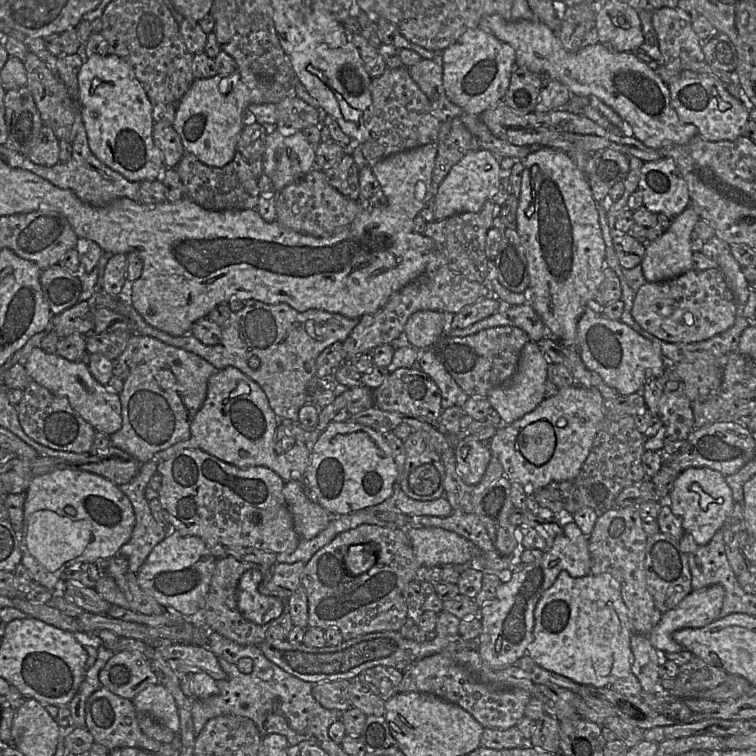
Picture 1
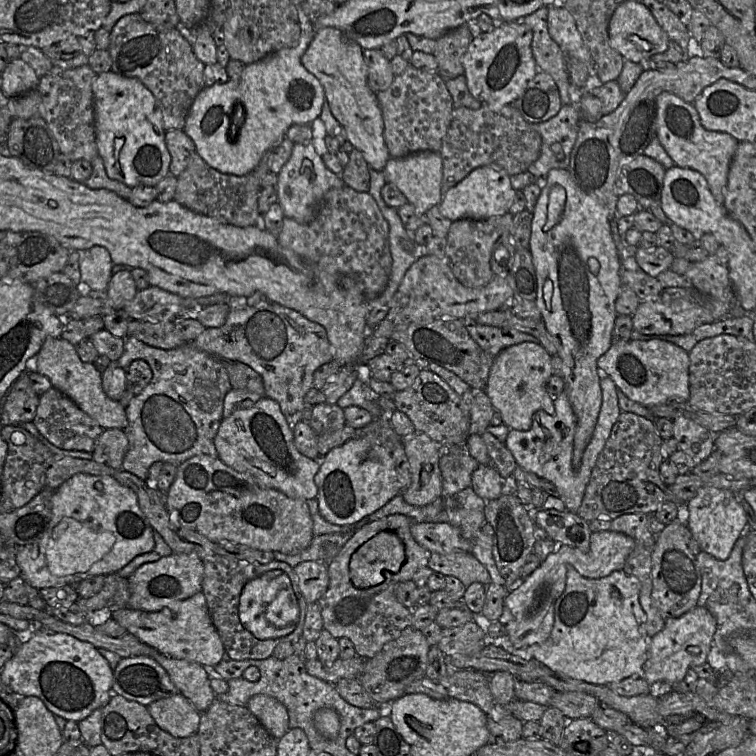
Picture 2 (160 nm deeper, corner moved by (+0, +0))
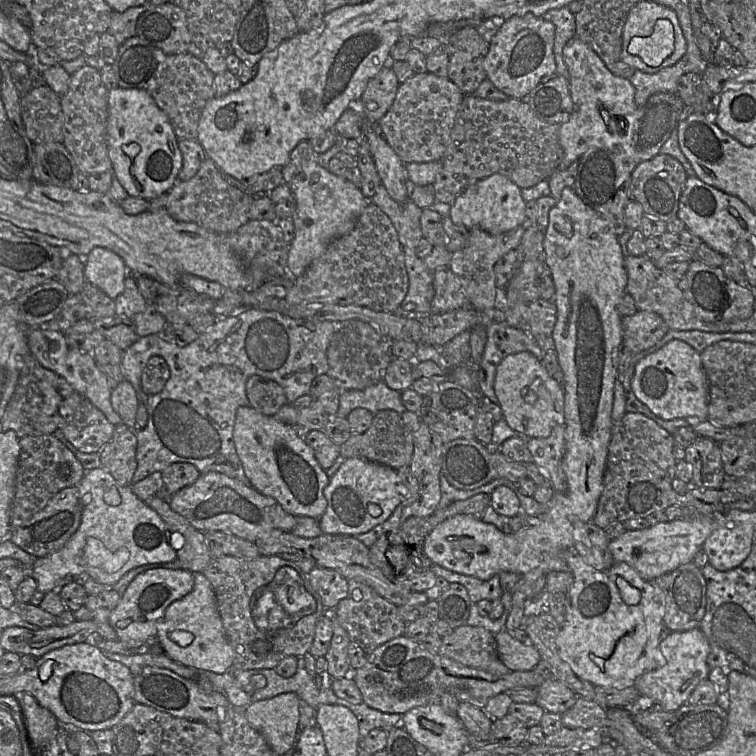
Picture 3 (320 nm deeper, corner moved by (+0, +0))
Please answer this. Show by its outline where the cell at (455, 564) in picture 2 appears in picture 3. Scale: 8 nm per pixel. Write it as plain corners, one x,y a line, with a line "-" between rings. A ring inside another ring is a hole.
433,564
431,570
435,575
443,577
449,583
463,585
467,589
469,598
473,603
477,604
477,602
484,599
494,601
502,597
499,575
495,575
489,580
480,580
476,577
450,571
437,564

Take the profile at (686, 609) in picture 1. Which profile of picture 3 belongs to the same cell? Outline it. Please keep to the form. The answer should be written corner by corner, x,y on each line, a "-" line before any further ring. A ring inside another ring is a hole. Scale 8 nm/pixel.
699,627
687,631
672,631
661,641
660,649
665,665
637,678
635,686
641,695
651,698
654,704
660,704
666,711
676,711
687,703
696,686
708,678
710,644

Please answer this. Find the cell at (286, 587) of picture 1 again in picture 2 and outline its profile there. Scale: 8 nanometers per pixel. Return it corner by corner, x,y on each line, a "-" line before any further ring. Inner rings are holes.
306,561
293,568
298,586
309,603
317,603
329,585
327,563

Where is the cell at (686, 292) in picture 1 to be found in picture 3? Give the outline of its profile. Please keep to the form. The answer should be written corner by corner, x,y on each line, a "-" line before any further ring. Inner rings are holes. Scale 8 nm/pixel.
638,310
634,315
622,317
623,343
638,353
656,345
670,330
657,313

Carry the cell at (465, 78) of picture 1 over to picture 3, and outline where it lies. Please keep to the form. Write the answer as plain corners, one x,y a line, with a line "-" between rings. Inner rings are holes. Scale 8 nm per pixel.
526,14
499,21
498,31
489,42
483,62
486,79
509,98
521,99
539,83
546,82
557,74
554,39
554,25
542,17

